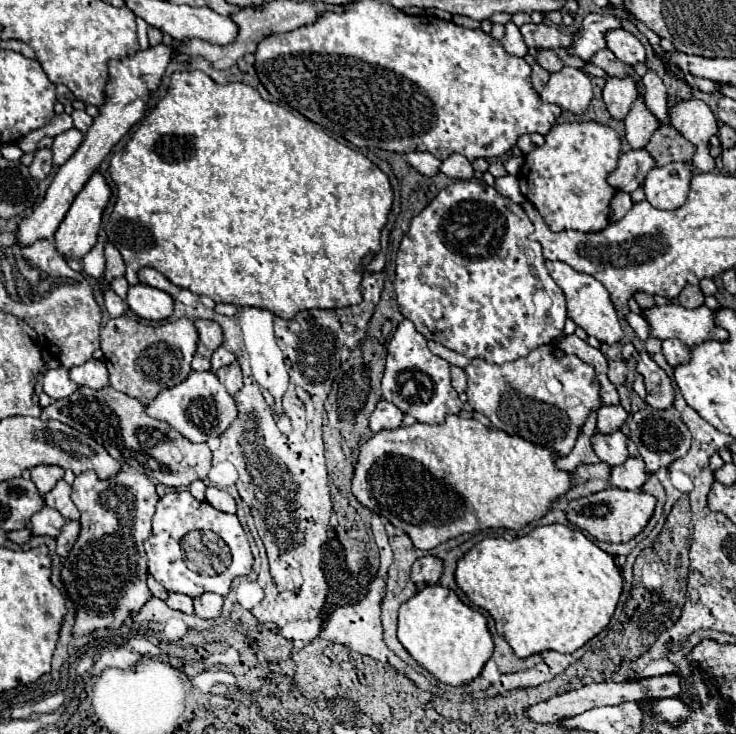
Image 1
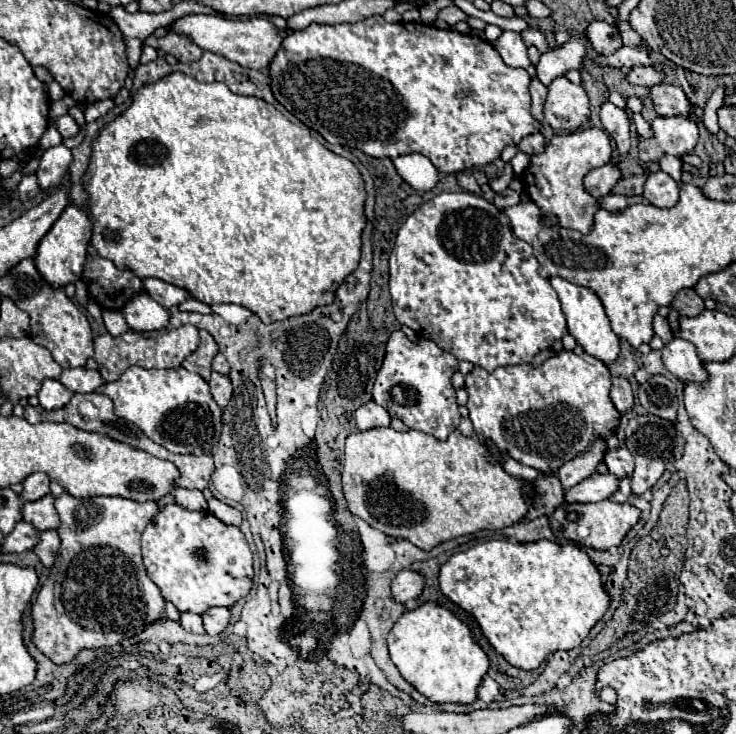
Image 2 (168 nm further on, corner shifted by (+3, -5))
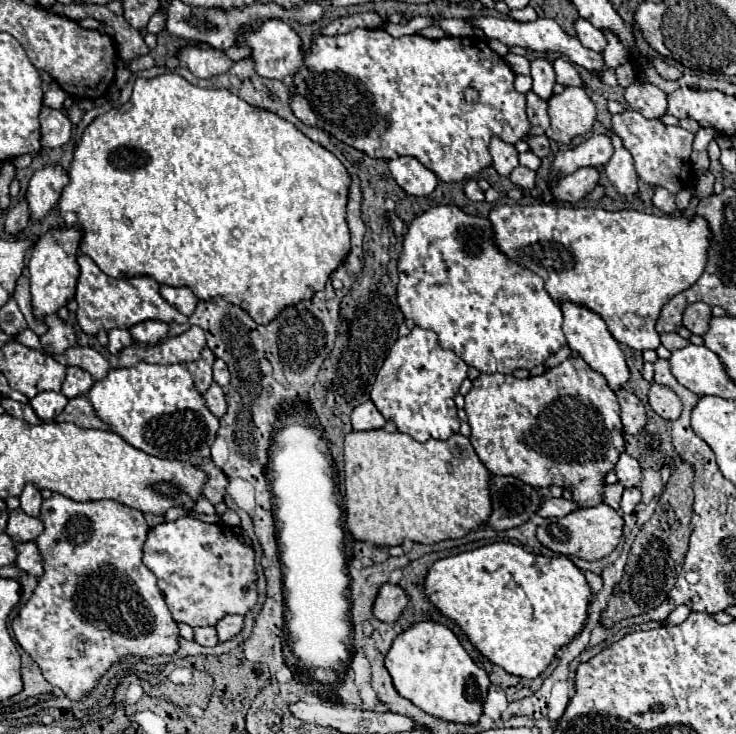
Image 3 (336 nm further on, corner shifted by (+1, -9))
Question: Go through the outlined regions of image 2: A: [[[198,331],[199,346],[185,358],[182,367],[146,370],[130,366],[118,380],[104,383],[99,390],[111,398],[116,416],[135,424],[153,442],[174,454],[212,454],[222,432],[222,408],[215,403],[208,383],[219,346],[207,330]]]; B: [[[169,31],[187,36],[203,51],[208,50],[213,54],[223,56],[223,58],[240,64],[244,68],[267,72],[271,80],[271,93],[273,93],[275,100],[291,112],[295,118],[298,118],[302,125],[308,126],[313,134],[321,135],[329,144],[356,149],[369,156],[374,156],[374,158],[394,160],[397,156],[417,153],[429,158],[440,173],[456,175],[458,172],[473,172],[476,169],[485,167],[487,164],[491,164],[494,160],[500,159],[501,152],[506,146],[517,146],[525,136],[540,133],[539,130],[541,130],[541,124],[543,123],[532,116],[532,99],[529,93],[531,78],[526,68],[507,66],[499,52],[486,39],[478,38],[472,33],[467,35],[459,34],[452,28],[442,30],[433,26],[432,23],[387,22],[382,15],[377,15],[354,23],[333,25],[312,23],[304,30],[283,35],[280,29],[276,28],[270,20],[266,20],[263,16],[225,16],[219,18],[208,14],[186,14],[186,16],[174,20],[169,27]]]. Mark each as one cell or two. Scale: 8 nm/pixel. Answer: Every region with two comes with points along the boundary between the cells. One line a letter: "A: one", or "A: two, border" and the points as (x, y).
A: two, border (181, 367), (198, 373), (207, 381)
B: two, border (284, 35), (277, 51), (269, 60), (267, 71)

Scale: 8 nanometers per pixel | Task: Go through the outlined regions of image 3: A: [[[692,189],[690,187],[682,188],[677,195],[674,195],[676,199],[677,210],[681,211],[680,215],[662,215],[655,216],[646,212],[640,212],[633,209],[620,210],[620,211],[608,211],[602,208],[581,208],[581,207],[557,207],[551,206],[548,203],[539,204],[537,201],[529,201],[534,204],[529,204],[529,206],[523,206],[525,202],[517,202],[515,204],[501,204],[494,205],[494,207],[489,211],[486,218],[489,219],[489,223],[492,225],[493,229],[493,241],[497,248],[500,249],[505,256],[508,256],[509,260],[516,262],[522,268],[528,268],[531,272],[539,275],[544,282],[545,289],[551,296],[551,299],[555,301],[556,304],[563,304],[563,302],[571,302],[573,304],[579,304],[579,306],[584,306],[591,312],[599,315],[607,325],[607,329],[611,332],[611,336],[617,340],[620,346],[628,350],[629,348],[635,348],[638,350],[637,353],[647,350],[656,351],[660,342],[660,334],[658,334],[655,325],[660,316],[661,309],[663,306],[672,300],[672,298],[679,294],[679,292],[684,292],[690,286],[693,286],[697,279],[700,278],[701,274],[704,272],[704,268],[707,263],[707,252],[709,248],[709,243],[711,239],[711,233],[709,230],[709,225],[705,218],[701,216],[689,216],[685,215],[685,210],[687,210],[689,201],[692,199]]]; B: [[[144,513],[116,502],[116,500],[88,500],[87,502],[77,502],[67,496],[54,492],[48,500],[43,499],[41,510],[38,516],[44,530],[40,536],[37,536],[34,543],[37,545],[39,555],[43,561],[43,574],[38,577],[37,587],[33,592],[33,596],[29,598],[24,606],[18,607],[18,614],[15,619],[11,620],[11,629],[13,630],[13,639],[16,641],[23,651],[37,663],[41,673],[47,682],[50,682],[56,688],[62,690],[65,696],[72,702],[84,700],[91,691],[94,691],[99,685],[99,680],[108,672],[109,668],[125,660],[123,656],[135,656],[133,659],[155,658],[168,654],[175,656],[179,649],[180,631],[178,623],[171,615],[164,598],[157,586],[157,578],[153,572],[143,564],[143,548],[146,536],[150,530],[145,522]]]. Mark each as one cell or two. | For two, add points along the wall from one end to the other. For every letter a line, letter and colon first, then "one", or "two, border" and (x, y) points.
A: one
B: one

